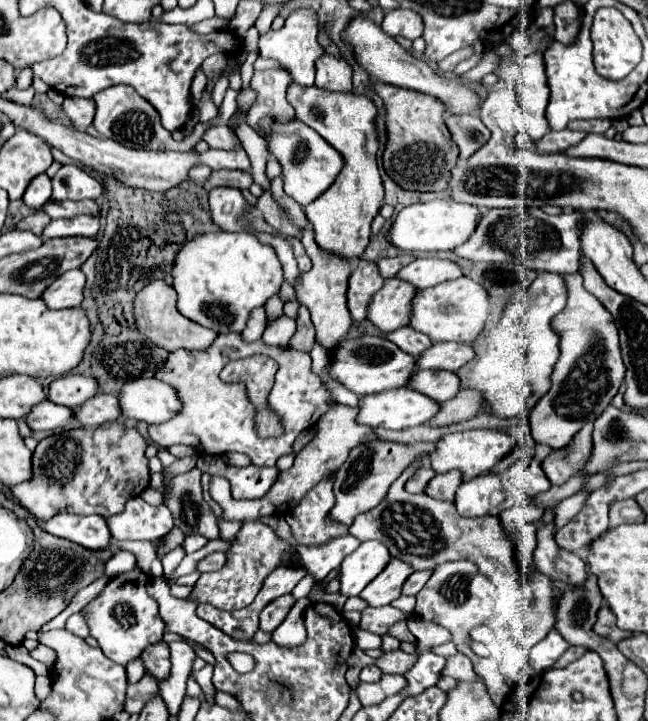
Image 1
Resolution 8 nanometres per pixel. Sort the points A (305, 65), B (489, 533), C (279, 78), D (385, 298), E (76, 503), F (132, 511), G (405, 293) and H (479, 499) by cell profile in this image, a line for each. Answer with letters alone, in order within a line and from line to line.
A
B
C
D G
E
F
H

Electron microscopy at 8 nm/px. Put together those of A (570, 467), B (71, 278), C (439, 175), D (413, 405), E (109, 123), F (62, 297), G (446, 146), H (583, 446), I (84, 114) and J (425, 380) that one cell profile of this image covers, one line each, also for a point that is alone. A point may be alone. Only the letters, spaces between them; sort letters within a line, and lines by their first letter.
A H
B F
C G
D
E
I
J

